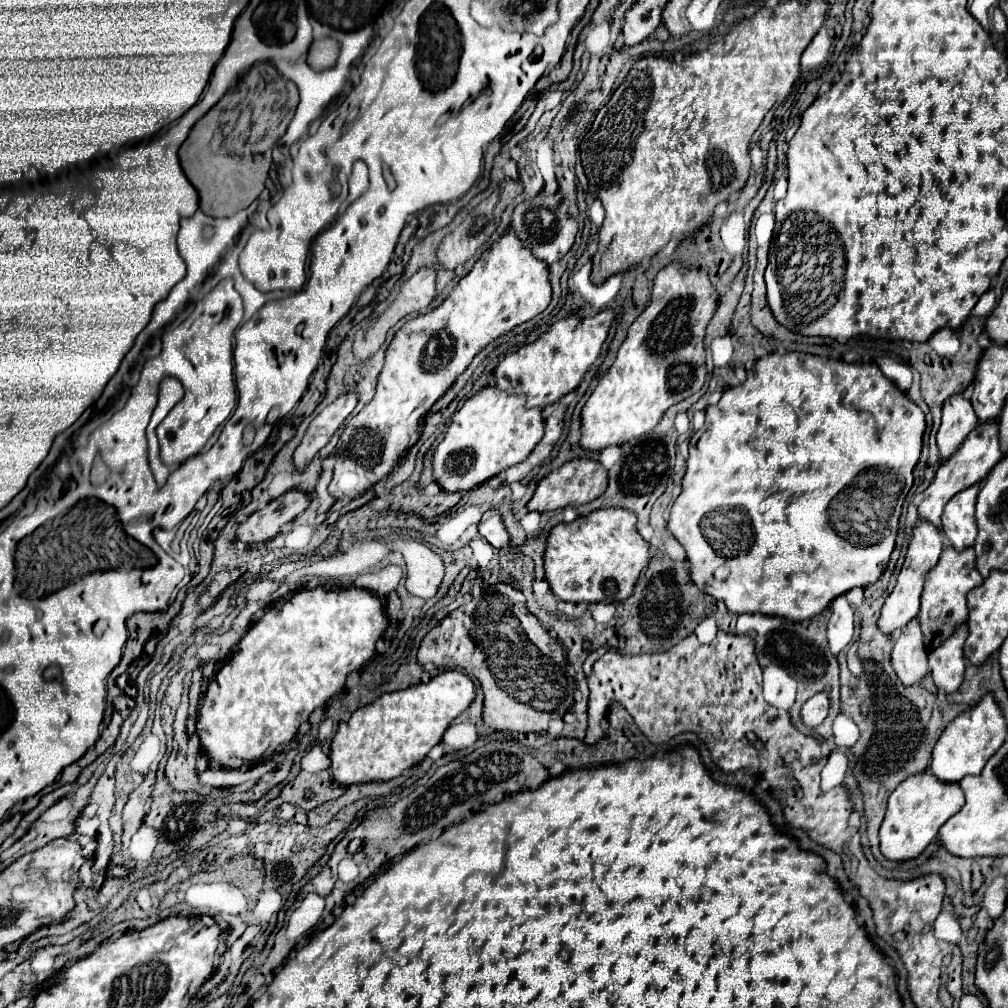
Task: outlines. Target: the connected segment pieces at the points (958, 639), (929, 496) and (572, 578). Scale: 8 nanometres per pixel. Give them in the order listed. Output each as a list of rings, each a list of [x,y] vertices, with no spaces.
[[[968,624],[956,626],[956,632],[952,632],[950,640],[940,644],[936,650],[928,654],[928,666],[934,678],[936,688],[944,692],[954,692],[962,684],[964,678],[964,642],[968,638]]]
[[[990,420],[990,422],[980,422],[968,436],[966,440],[958,446],[958,450],[954,452],[952,458],[948,460],[942,460],[930,486],[924,490],[924,500],[922,504],[918,506],[918,514],[920,518],[926,518],[930,522],[934,522],[936,526],[940,526],[940,516],[942,516],[942,510],[946,506],[946,502],[958,494],[960,490],[980,482],[986,478],[988,470],[992,470],[992,466],[1002,458],[1002,452],[1000,452],[1000,438],[998,438],[998,422]]]
[[[604,508],[588,516],[578,516],[572,524],[558,524],[552,528],[548,536],[546,554],[544,554],[544,570],[546,570],[546,580],[552,592],[564,602],[618,604],[632,594],[632,588],[640,572],[646,568],[648,560],[650,560],[648,542],[636,530],[636,514],[624,508]]]

